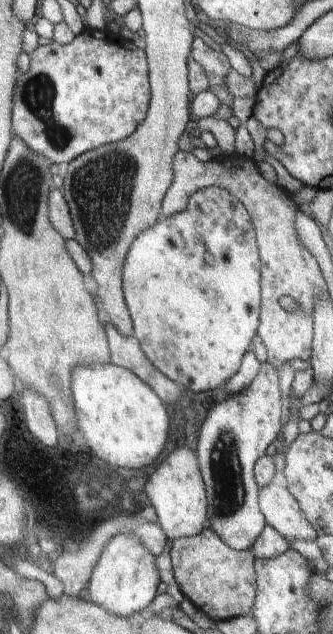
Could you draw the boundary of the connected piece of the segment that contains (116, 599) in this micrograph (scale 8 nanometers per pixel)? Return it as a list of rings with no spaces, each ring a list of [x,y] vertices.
[[[122,532],[114,536],[104,548],[84,595],[94,604],[102,606],[106,612],[128,618],[154,602],[161,583],[156,556],[144,544],[140,544],[132,532]]]

